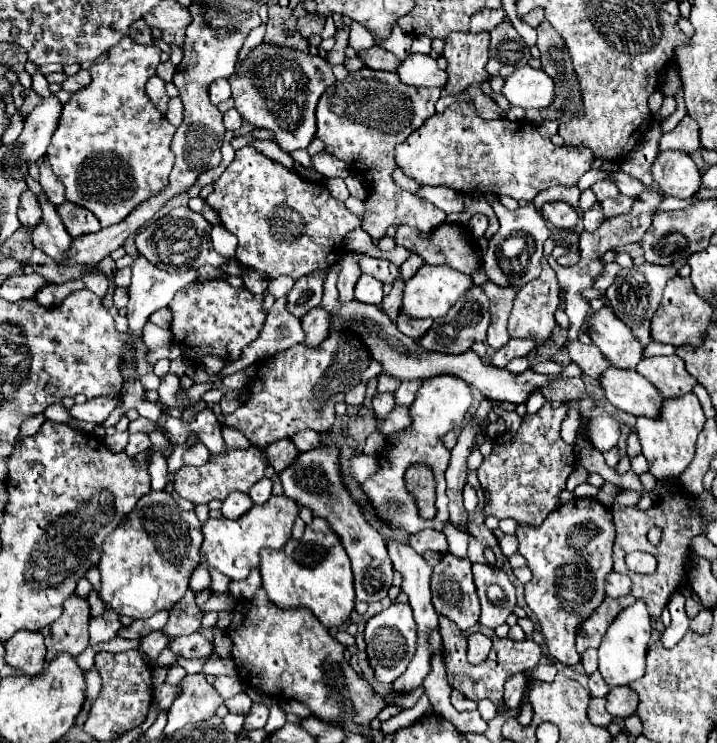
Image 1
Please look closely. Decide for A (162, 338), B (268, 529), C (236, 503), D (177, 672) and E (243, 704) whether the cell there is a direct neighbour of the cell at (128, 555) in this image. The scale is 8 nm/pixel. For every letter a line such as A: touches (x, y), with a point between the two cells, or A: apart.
A: apart
B: touches (202, 538)
C: apart
D: apart
E: apart

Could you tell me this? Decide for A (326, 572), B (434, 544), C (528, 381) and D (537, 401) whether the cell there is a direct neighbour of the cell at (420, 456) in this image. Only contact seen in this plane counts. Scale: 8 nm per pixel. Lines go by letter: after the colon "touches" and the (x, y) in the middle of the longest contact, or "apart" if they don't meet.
A: apart
B: touches (427, 529)
C: touches (449, 374)
D: apart

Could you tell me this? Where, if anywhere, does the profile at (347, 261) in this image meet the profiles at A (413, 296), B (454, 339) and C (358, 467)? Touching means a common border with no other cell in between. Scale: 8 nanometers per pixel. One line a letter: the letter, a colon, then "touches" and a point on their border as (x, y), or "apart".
A: apart
B: apart
C: apart

